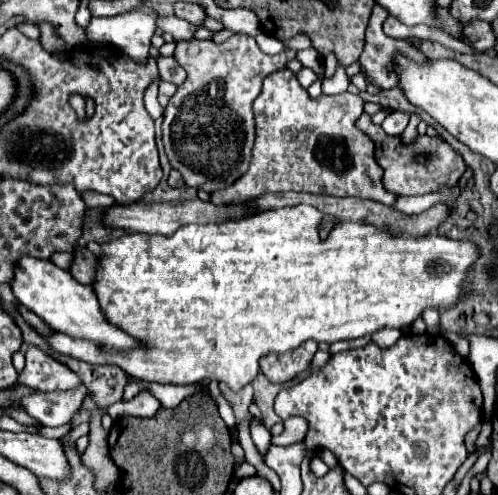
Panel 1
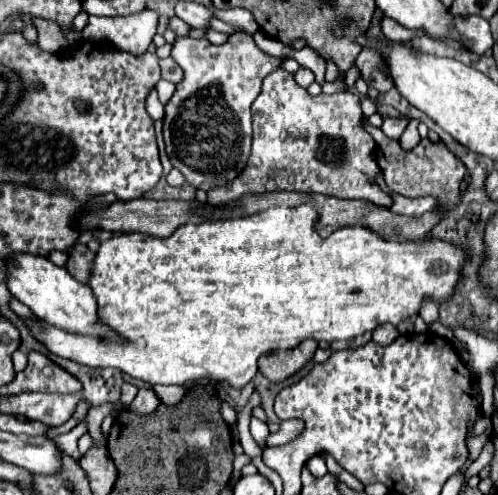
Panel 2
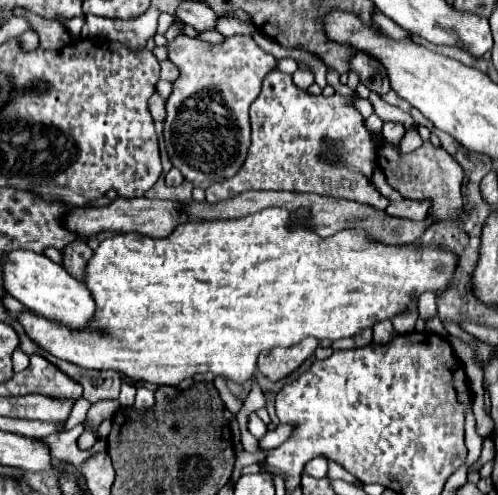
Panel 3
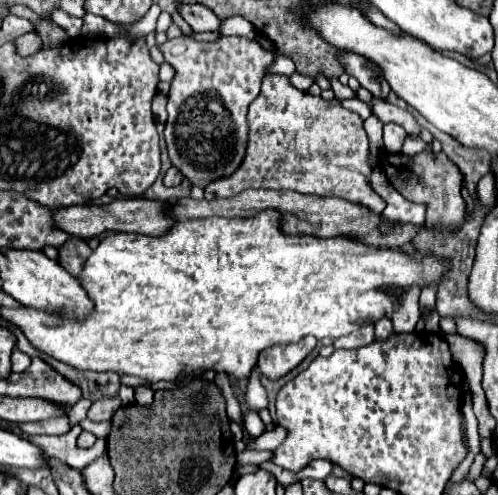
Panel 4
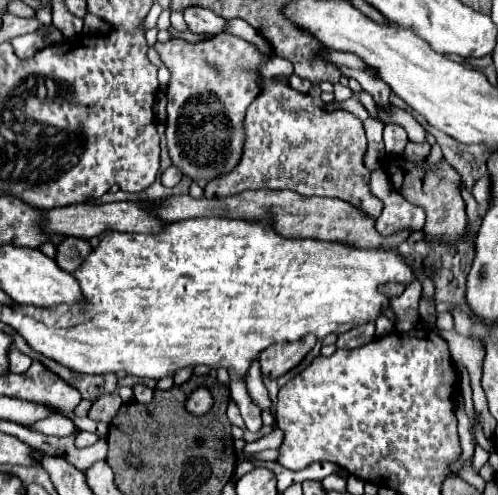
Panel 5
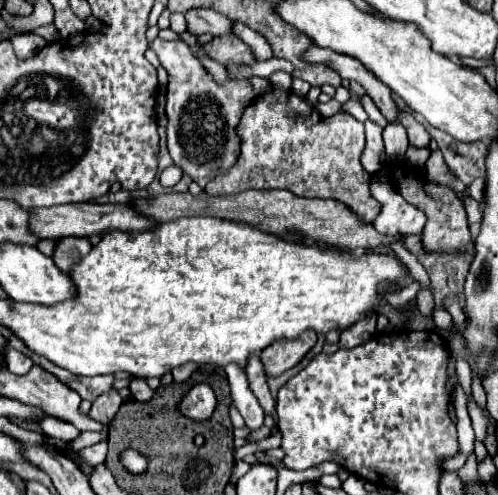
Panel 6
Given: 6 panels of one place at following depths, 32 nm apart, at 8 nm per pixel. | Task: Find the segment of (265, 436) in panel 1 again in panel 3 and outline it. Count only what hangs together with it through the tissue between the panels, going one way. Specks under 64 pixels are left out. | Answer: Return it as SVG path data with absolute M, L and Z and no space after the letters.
M250 414L248 416L248 430L250 430L250 434L252 436L256 436L256 438L262 438L264 434L266 434L266 424L256 416L256 414Z

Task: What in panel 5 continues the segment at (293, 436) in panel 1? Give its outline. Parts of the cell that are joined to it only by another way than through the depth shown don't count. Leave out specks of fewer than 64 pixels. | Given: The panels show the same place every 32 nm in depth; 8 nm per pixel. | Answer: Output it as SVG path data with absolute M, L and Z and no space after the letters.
M272 430L268 436L264 436L264 438L256 440L256 442L246 444L246 446L240 450L240 454L254 454L254 452L262 452L262 450L266 450L266 448L280 448L282 440L284 440L284 432L282 432L282 430Z

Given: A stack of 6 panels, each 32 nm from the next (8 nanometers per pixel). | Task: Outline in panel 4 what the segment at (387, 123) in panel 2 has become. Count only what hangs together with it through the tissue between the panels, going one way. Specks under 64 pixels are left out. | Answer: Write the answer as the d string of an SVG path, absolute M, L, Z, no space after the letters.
M398 124L384 126L384 144L386 144L388 152L400 154L404 140L406 140L406 130L402 126L398 126Z

